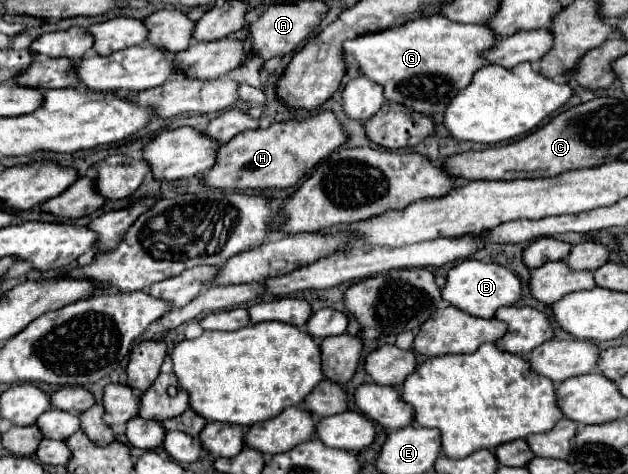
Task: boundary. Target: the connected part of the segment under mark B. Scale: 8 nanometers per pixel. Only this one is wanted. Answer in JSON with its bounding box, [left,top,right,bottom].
[442,260,522,318]

